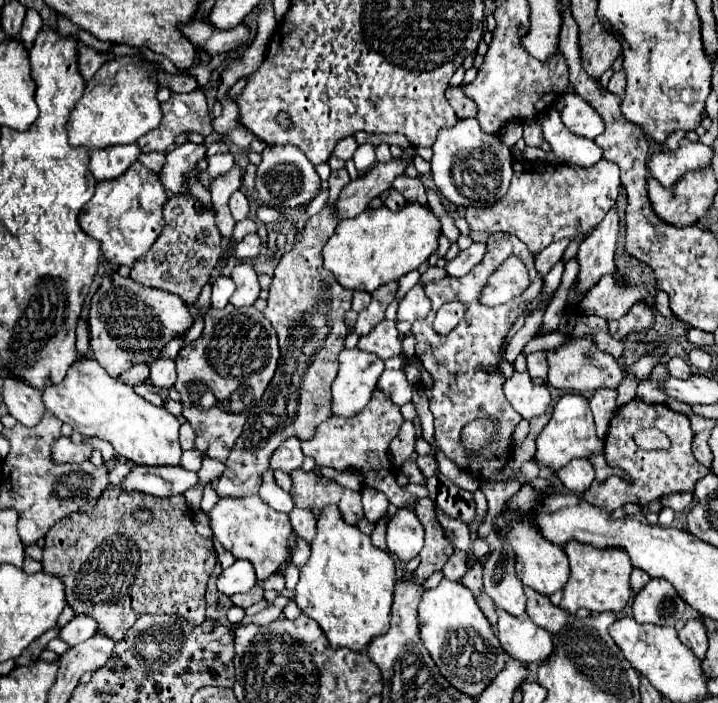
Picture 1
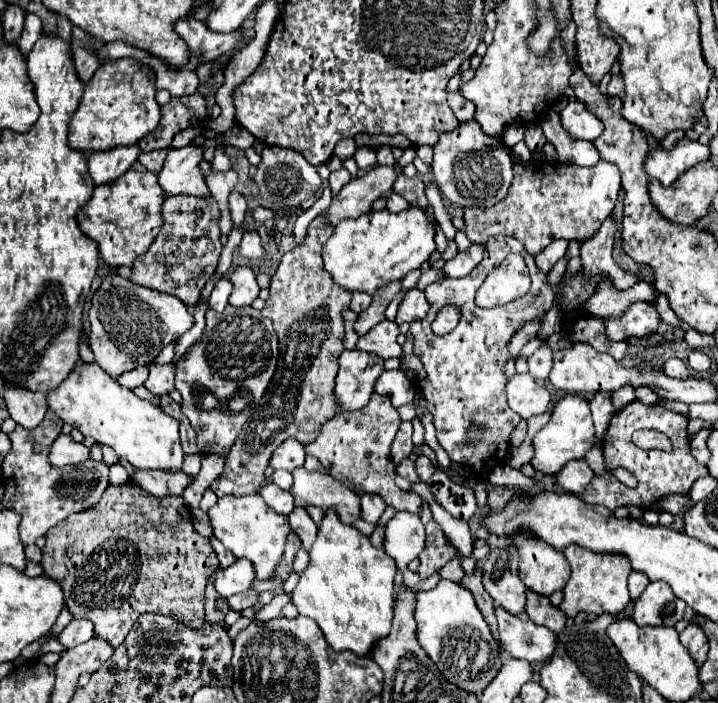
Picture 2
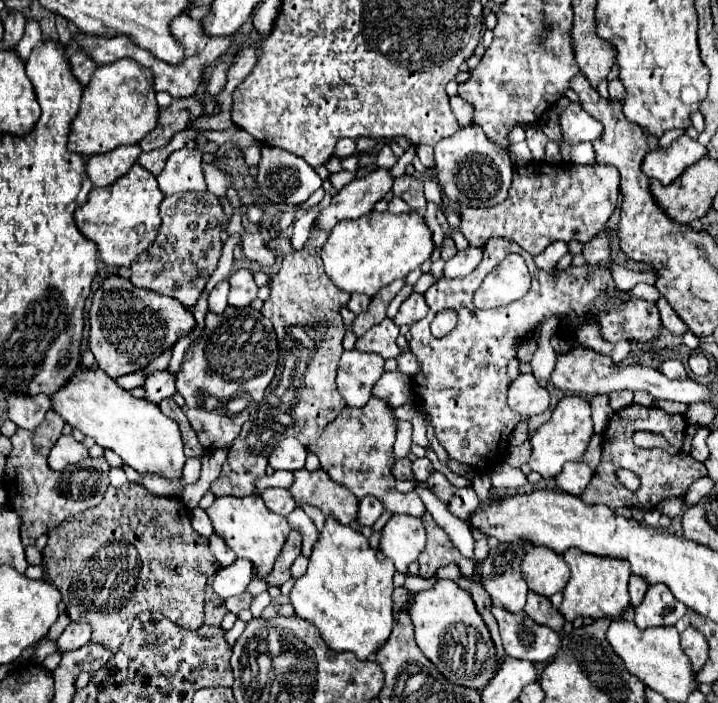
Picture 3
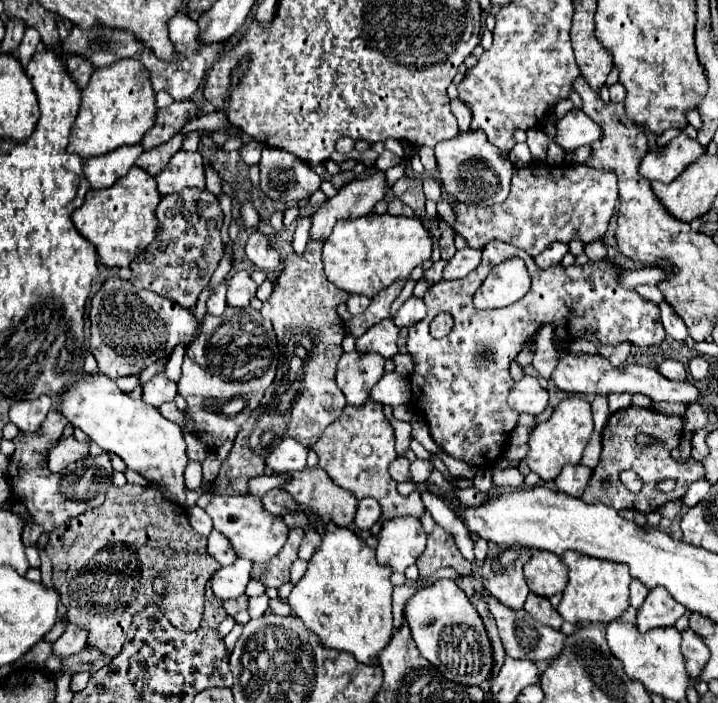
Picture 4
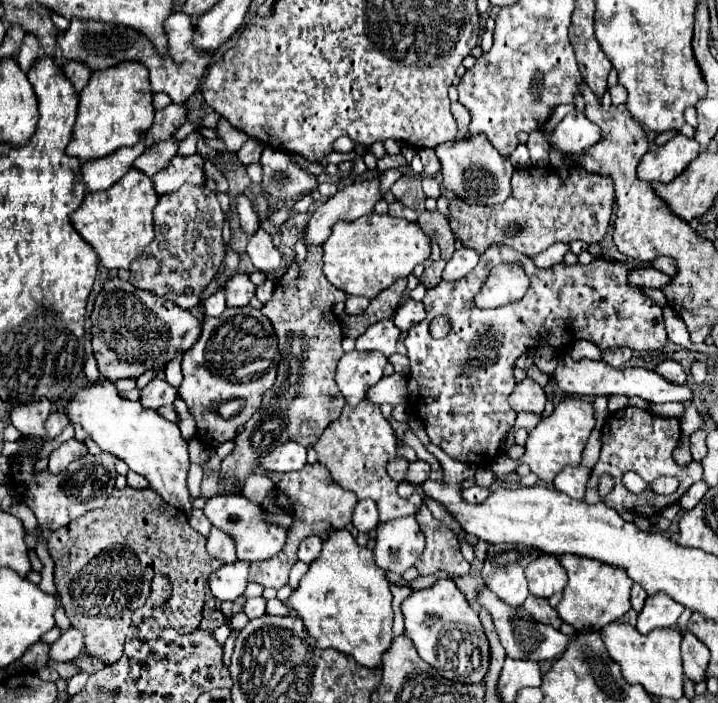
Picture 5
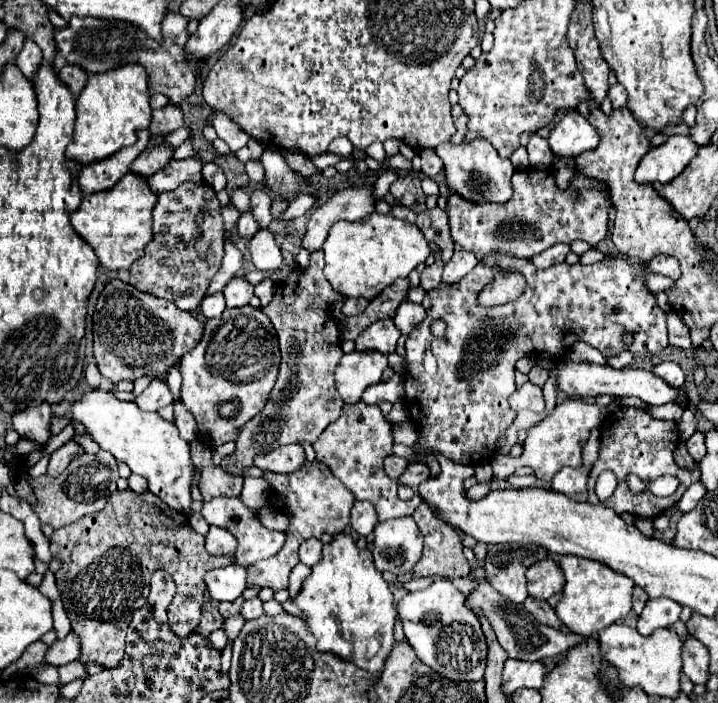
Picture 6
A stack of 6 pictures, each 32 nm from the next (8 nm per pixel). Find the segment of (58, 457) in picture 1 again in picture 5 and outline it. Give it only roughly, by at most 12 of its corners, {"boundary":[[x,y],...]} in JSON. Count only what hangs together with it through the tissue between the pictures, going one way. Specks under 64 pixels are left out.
{"boundary":[[70,438],[52,450],[48,470],[58,474],[86,456],[86,446]]}

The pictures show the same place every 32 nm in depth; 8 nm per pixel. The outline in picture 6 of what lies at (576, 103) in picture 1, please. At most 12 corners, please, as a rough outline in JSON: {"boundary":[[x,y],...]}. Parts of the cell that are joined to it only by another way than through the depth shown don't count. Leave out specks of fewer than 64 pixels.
{"boundary":[[576,110],[548,138],[562,158],[596,148],[598,130]]}

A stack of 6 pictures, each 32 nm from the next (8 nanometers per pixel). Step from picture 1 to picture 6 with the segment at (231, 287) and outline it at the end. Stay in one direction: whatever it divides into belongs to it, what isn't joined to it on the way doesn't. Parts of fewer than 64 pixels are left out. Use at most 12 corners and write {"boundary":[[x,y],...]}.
{"boundary":[[224,294],[206,296],[200,304],[204,318],[222,316]]}

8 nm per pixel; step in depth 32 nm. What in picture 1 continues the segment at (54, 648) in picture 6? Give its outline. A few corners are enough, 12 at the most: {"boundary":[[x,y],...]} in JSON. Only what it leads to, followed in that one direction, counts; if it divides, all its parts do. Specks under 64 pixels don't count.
{"boundary":[[78,614],[60,630],[66,644],[88,640],[96,620]]}

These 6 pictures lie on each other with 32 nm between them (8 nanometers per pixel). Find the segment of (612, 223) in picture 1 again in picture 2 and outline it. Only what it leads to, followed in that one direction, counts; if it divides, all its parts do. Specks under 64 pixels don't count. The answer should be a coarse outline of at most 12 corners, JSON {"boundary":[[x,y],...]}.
{"boundary":[[610,214],[598,232],[580,244],[582,278],[612,276],[622,290],[636,278],[612,258],[616,220]]}

